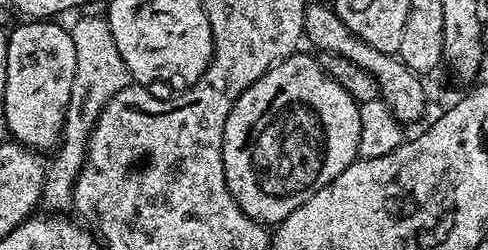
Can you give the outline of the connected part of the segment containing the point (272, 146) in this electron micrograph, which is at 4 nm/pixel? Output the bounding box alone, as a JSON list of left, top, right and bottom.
[222,53,362,225]

